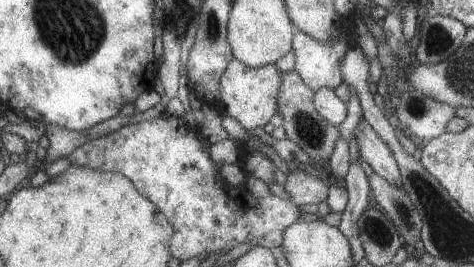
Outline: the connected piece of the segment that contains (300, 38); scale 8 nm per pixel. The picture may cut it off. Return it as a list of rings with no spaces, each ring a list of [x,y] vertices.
[[[298,32],[292,39],[294,71],[312,91],[320,88],[334,90],[342,82],[340,59],[349,46],[344,37],[316,41]]]

